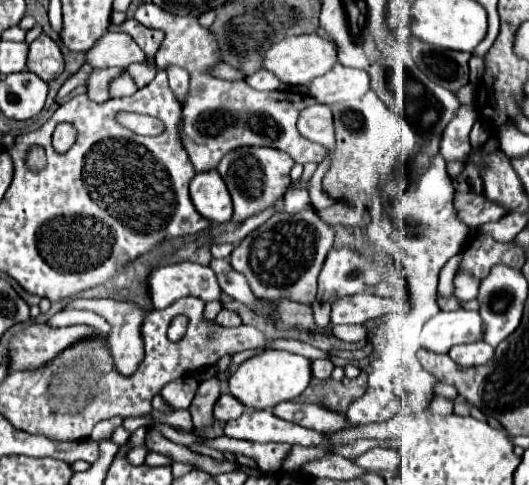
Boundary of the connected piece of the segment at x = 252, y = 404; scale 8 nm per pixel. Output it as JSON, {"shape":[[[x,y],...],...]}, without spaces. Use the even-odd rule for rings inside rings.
{"shape":[[[262,351],[260,355],[254,355],[248,361],[244,361],[236,369],[236,373],[230,375],[228,389],[230,395],[234,395],[242,405],[262,411],[262,409],[272,409],[282,401],[298,397],[308,387],[310,377],[312,371],[310,371],[310,361],[306,357],[288,351]]]}

